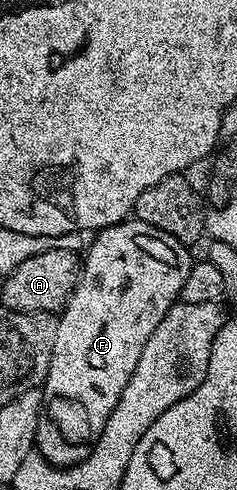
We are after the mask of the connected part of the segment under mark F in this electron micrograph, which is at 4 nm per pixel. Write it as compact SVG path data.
M125 219L108 229L99 230L93 237L96 238L93 241L91 239L82 257L82 268L80 277L76 280L76 290L70 295L70 299L65 303L56 322L56 338L50 355L50 367L42 382L42 408L38 419L35 448L52 465L77 465L82 458L88 455L88 450L100 438L102 427L106 427L106 419L110 415L110 411L114 411L130 375L134 375L134 367L138 367L138 358L142 356L142 347L146 347L146 339L150 339L150 335L154 335L154 327L158 327L158 323L162 323L166 311L170 311L170 307L176 304L182 291L182 283L186 283L186 275L190 275L190 267L194 264L194 257L188 254L189 246L185 242L174 239L174 235L145 221Z

